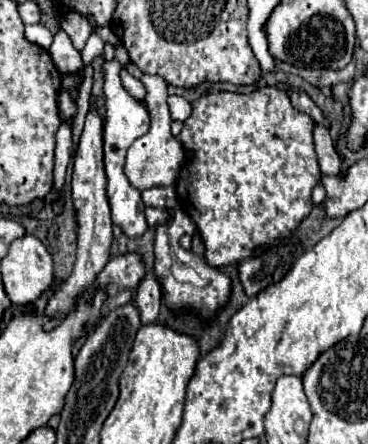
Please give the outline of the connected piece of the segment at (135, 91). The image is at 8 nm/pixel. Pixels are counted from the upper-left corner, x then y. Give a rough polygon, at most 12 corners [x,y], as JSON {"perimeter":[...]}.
{"perimeter":[[121,69],[123,87],[139,101],[145,99],[145,85]]}

